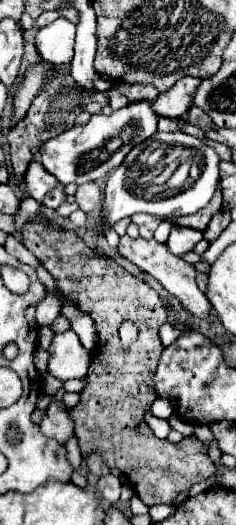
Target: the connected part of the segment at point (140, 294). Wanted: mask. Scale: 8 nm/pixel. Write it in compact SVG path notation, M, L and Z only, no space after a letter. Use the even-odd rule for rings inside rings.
M28 223L28 225L24 225L24 229L22 229L22 243L38 257L38 261L46 267L46 271L56 279L56 285L58 285L58 289L68 297L68 299L72 299L72 301L76 301L78 303L78 307L82 309L82 311L86 311L86 313L90 313L90 317L94 319L94 323L96 323L96 331L98 331L98 347L92 351L92 361L90 361L90 367L88 367L88 375L86 375L86 379L88 379L88 383L86 383L86 387L80 391L80 403L76 405L76 407L72 407L70 411L68 411L68 415L70 415L70 419L74 421L74 425L76 425L76 437L78 437L78 445L80 445L80 451L82 451L82 459L86 459L90 453L98 453L100 457L102 457L102 461L104 461L104 465L108 465L108 467L112 467L112 469L120 469L122 471L122 475L126 477L126 481L128 481L128 485L136 491L136 495L148 505L148 507L152 507L152 505L158 505L158 503L168 503L168 505L172 505L174 503L174 499L182 493L182 491L188 491L194 483L204 483L204 481L208 481L208 479L212 479L214 475L216 475L216 465L212 463L212 459L210 459L210 455L208 455L208 451L206 451L206 447L196 439L195 436L190 436L188 439L183 439L180 443L170 443L170 441L166 439L158 439L156 435L154 435L154 431L148 427L148 423L144 421L144 415L150 411L150 405L154 403L154 381L152 381L152 377L154 377L154 369L156 369L156 365L158 365L158 359L160 359L160 353L162 353L162 343L160 343L160 337L158 337L158 329L160 329L160 325L164 325L166 323L166 307L164 307L164 303L160 301L160 297L158 297L158 293L148 285L148 283L144 283L140 277L136 277L136 275L132 275L132 273L128 273L122 265L118 265L112 257L106 257L106 255L100 255L98 251L94 251L94 249L90 249L76 233L72 233L72 231L58 231L58 233L54 233L54 229L42 229L42 225L38 225L38 223ZM124 321L130 321L130 323L134 323L136 327L138 327L138 337L136 337L136 341L132 343L132 347L128 347L128 349L124 349L122 347L122 343L120 343L120 335L118 335L118 329L120 329L120 325L124 323Z

